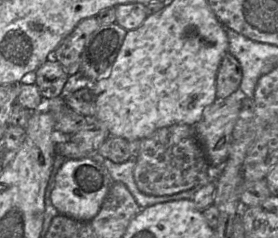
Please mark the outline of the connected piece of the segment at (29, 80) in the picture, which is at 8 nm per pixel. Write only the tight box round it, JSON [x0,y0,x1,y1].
[23,60,69,100]

